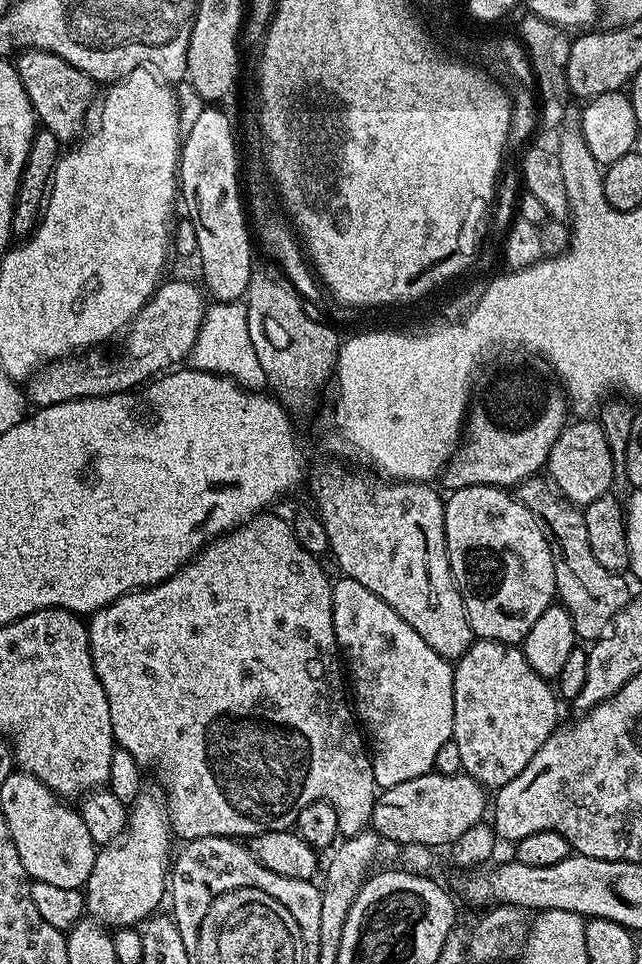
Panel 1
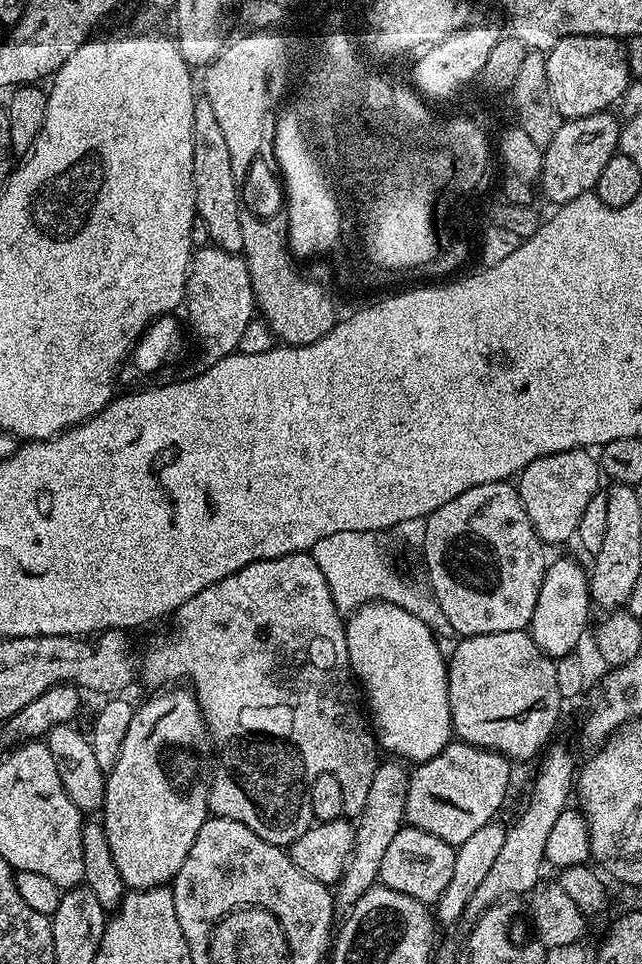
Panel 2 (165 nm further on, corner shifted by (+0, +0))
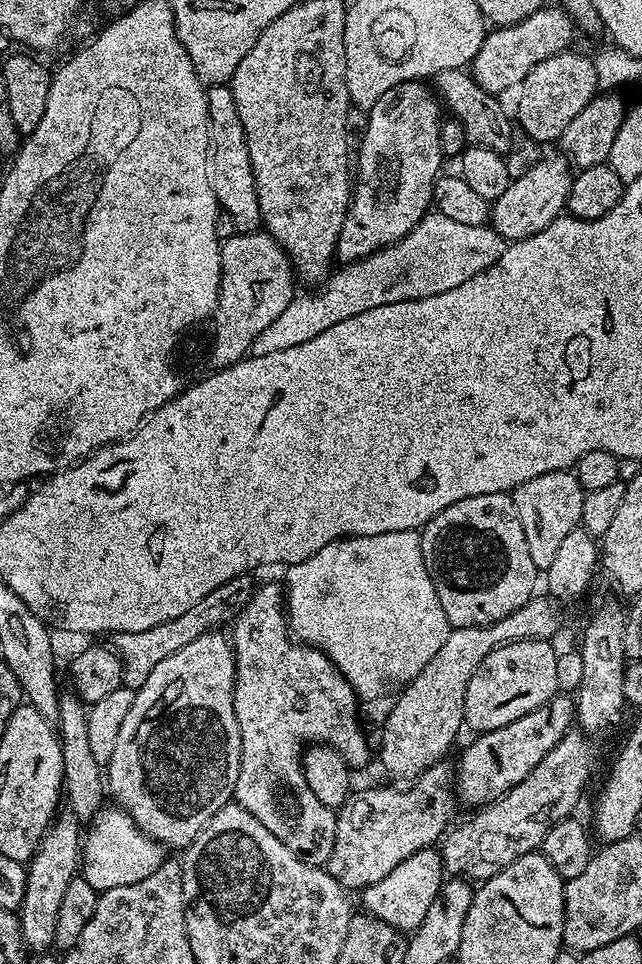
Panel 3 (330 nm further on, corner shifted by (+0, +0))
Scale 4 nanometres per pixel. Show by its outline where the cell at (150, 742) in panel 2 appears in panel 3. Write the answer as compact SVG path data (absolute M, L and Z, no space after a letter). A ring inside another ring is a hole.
M217 630L202 634L202 638L194 638L194 642L190 642L190 646L178 650L178 654L170 654L170 658L162 658L162 662L158 662L158 666L154 666L154 670L150 670L150 678L146 678L146 682L141 688L135 689L134 706L130 706L126 718L122 721L118 739L114 745L114 755L110 757L110 762L106 766L107 795L111 799L112 796L116 799L113 801L118 807L123 812L127 812L128 817L151 840L158 841L168 850L189 848L194 842L194 838L206 826L206 822L210 822L210 818L214 818L214 814L218 814L218 810L222 810L222 806L226 806L233 799L236 783L240 777L240 723L236 720L232 705L232 691L236 681L236 657L232 654L231 639L225 633L223 636L222 633L223 631Z

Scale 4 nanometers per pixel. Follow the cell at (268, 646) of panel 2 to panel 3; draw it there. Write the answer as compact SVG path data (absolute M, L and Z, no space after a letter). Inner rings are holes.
M264 584L261 588L259 585L252 593L251 602L236 615L230 628L232 654L236 657L232 705L240 723L240 777L234 800L254 814L254 818L258 818L258 822L262 822L262 826L266 826L266 830L270 830L270 834L274 834L274 838L294 855L307 864L324 866L332 853L336 812L314 798L314 790L310 790L306 782L302 749L305 745L327 744L341 752L345 762L356 769L368 760L368 736L360 725L361 705L350 682L346 682L328 655L294 639L288 626L286 596L281 585L276 584Z

